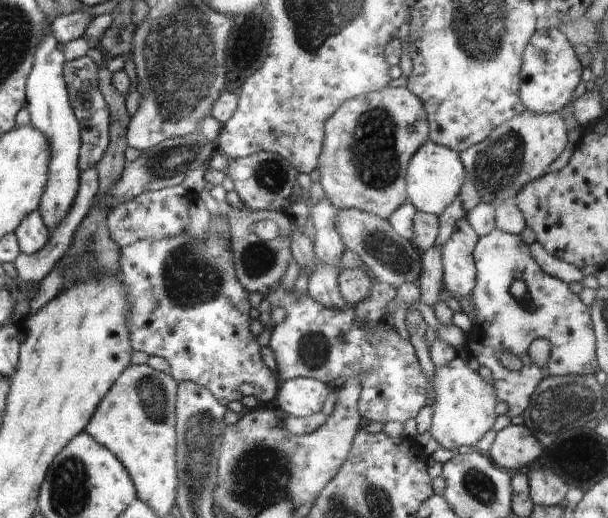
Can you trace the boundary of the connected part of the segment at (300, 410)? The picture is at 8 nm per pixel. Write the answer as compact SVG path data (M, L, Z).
M314 378L289 379L280 382L272 405L282 415L308 417L321 411L329 391Z

